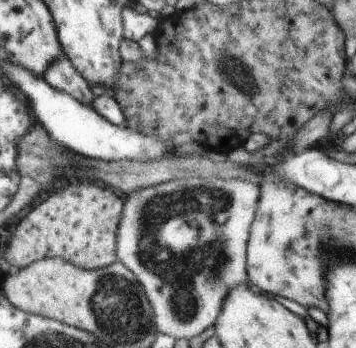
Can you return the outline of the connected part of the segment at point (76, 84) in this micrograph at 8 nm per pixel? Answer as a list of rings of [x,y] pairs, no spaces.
[[[66,54],[62,55],[58,61],[54,61],[54,65],[50,66],[44,76],[54,89],[69,93],[74,99],[79,99],[88,107],[95,107],[94,93],[90,89],[91,84],[72,65],[72,61]]]

